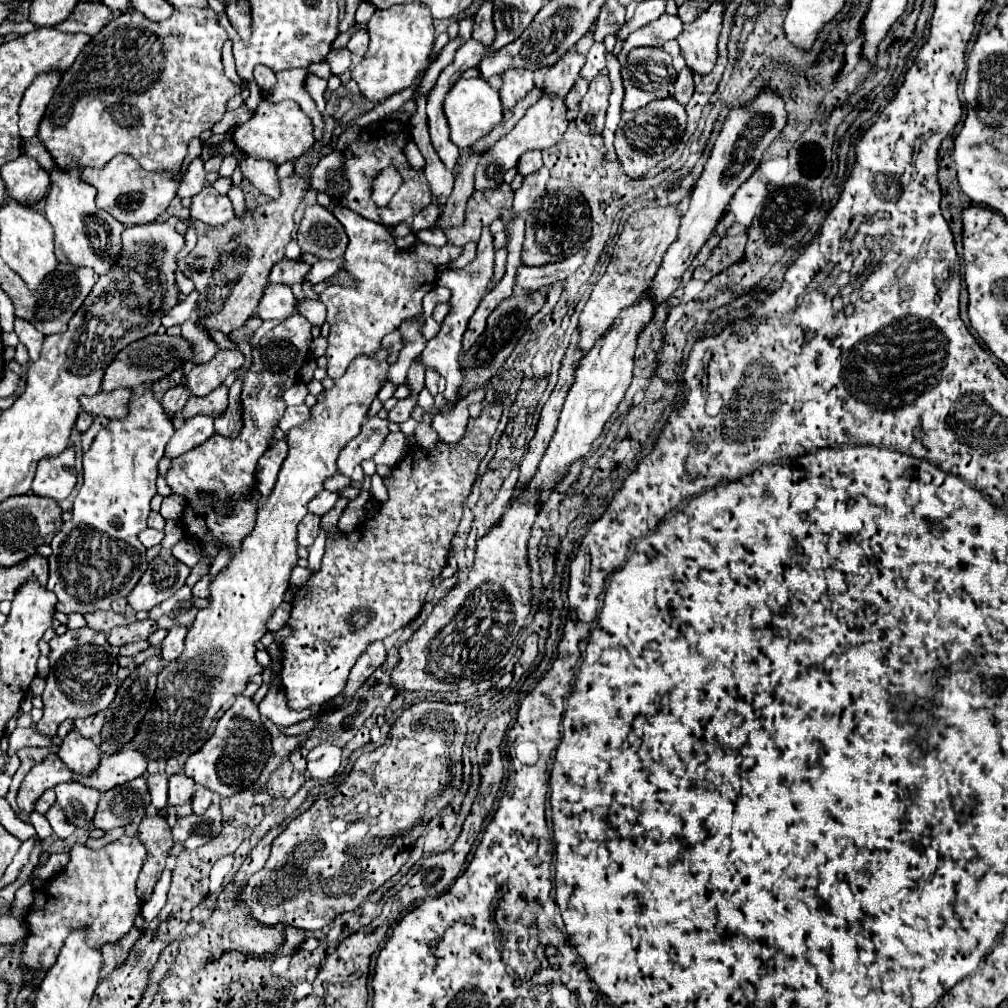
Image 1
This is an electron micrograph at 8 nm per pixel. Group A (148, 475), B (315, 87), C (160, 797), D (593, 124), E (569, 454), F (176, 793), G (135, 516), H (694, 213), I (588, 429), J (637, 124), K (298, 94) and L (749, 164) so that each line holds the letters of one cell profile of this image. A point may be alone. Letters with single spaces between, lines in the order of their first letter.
A G
B
C
D
E I
F
H L
J
K

